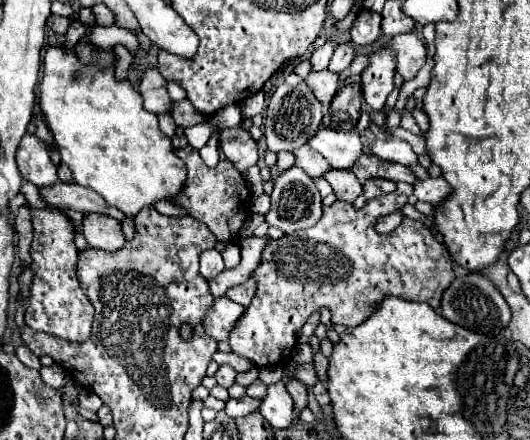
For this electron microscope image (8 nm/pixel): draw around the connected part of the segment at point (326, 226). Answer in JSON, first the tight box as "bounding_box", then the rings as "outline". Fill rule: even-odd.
{"bounding_box":[228,192,454,368],"outline":[[[392,192],[388,196],[368,200],[368,204],[360,210],[348,202],[336,200],[332,206],[324,208],[320,222],[314,224],[312,228],[286,234],[280,240],[270,240],[266,244],[266,250],[262,252],[260,266],[254,270],[258,282],[256,296],[252,298],[252,304],[246,308],[244,316],[238,320],[230,334],[228,342],[232,350],[240,356],[246,356],[258,368],[268,368],[278,366],[286,352],[294,350],[300,328],[306,324],[312,312],[320,312],[322,308],[330,310],[334,324],[342,324],[348,328],[368,320],[386,296],[398,296],[412,302],[426,302],[434,310],[438,310],[442,292],[454,280],[452,262],[444,254],[444,244],[436,240],[434,234],[422,222],[406,216],[402,218],[402,224],[394,228],[390,234],[378,234],[374,230],[380,216],[400,212],[406,200],[408,196]]]}

